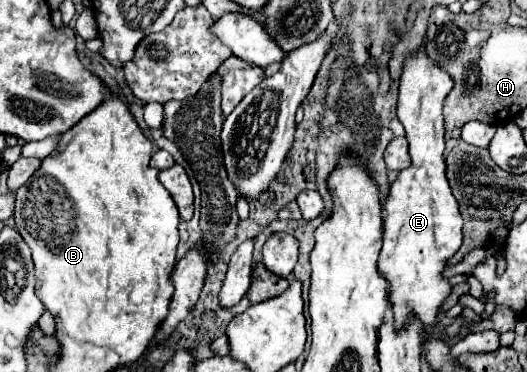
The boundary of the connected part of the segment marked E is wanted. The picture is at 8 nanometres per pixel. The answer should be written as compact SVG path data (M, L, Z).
M425 50L409 56L401 74L397 116L405 126L409 140L411 166L401 170L389 188L383 220L383 248L379 272L389 282L389 300L393 302L395 326L407 324L409 312L415 312L423 326L435 322L437 310L449 296L451 284L441 278L447 258L461 246L461 214L445 176L445 126L443 100L453 88L451 76L427 58Z

